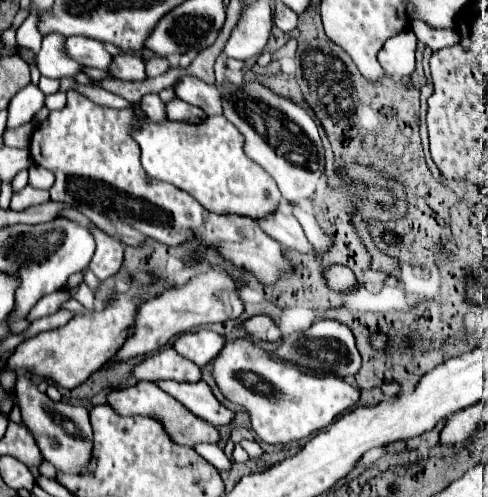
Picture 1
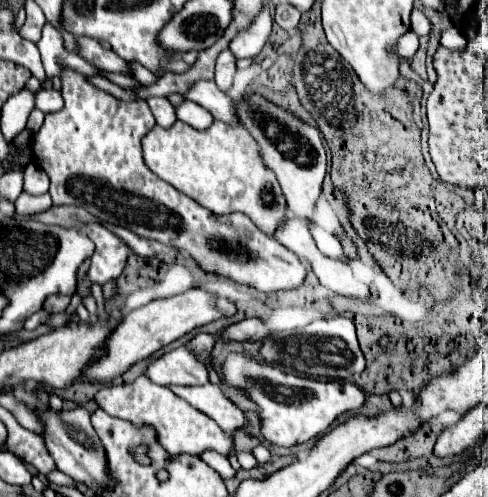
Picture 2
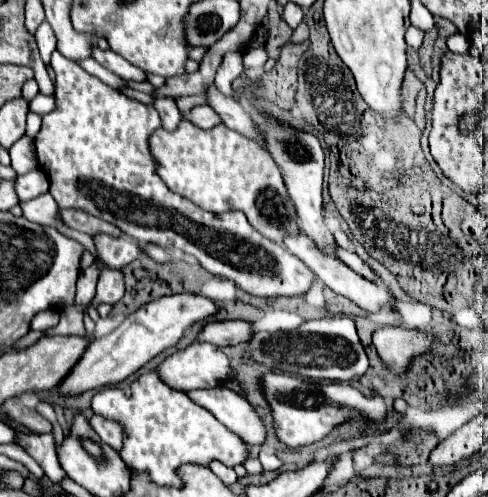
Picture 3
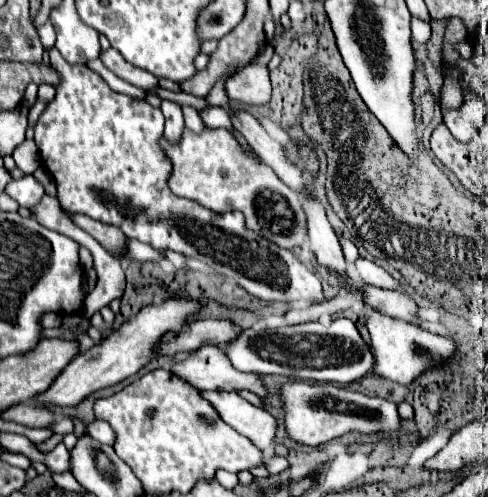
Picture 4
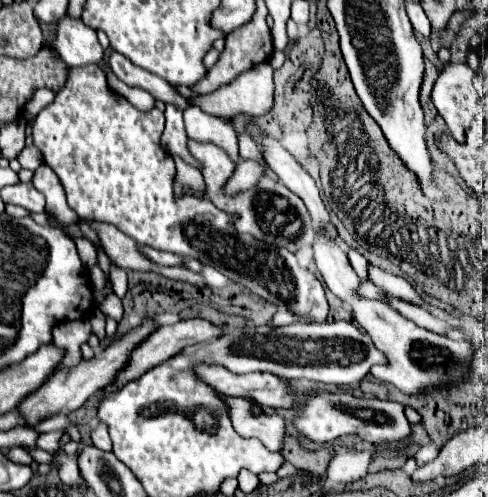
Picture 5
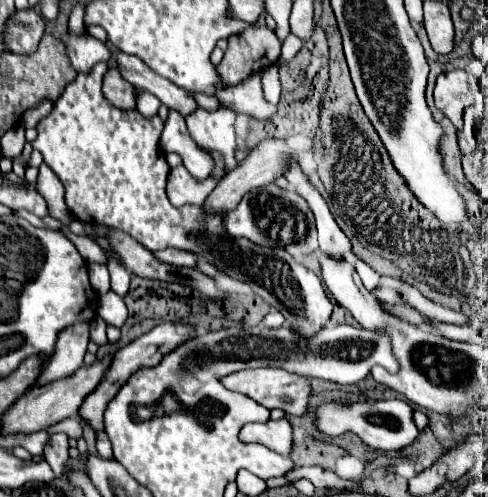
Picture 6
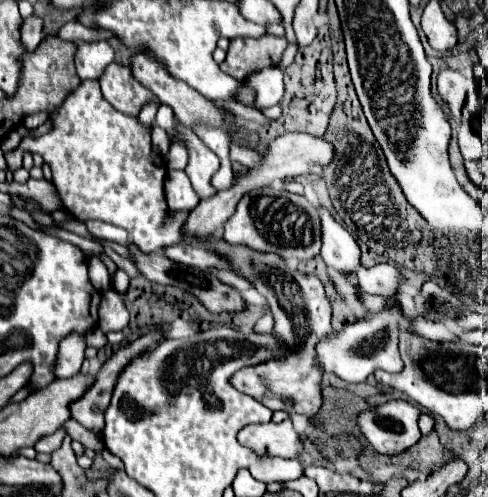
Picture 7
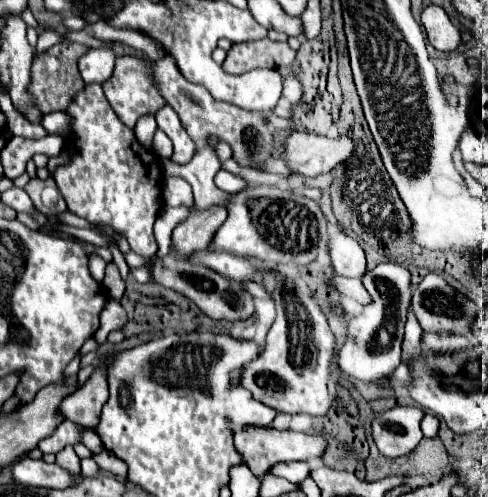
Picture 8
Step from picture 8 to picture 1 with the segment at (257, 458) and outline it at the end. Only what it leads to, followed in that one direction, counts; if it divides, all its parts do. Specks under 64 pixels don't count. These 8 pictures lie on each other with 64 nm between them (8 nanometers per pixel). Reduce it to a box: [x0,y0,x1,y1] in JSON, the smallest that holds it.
[156,380,234,426]

